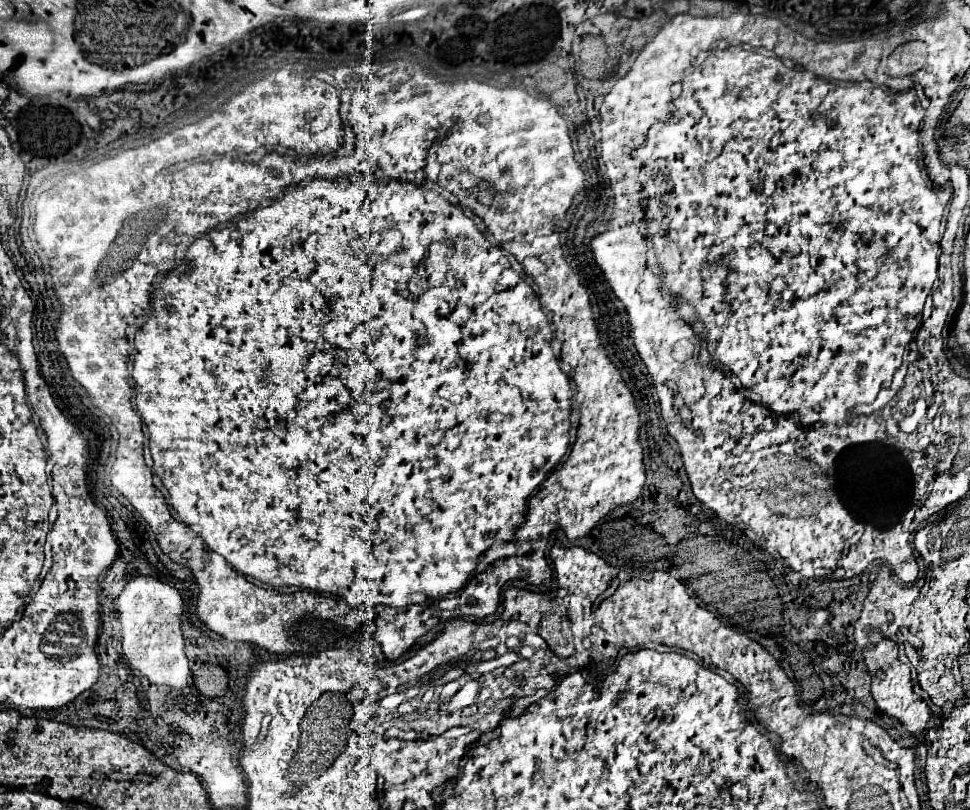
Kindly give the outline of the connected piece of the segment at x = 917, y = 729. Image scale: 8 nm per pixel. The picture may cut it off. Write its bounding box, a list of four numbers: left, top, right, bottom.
[904,699,932,737]

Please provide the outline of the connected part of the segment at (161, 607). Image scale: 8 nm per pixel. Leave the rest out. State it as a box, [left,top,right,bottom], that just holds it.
[118,577,190,689]

